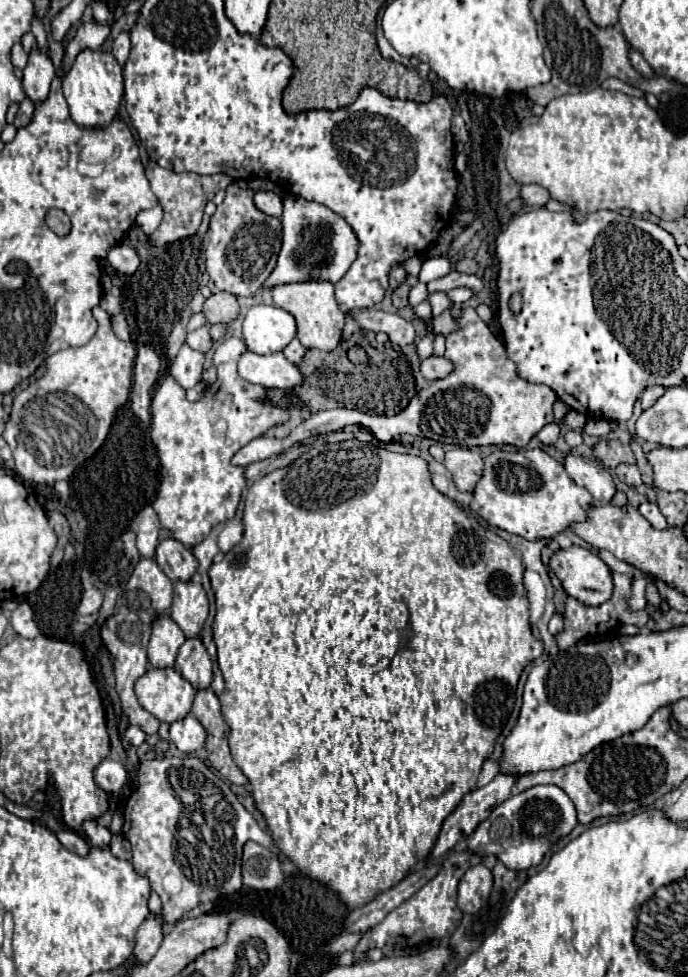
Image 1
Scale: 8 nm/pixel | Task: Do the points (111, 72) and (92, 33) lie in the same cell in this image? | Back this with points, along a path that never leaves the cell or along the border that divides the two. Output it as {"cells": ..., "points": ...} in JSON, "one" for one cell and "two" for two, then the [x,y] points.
{"cells":"two","points":[[62,72],[69,70],[69,67],[73,64],[73,61],[76,60],[77,53],[80,53],[81,49],[104,48]]}

